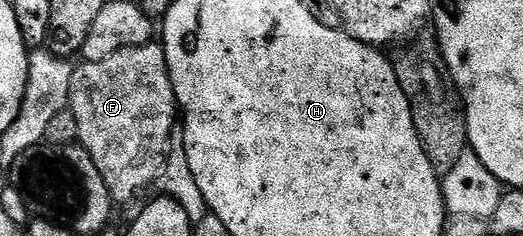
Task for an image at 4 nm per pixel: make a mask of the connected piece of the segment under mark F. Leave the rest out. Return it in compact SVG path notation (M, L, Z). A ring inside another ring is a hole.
M157 41L136 48L124 48L104 56L104 60L79 61L73 67L69 109L76 116L80 146L88 150L115 203L130 202L145 186L153 187L166 165L170 138L176 129L178 101L174 99L172 80L166 63L166 50Z

